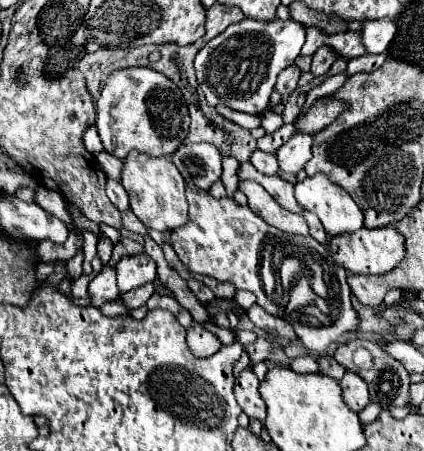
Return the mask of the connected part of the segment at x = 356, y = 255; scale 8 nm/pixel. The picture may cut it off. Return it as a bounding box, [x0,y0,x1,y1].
[329,226,405,274]

